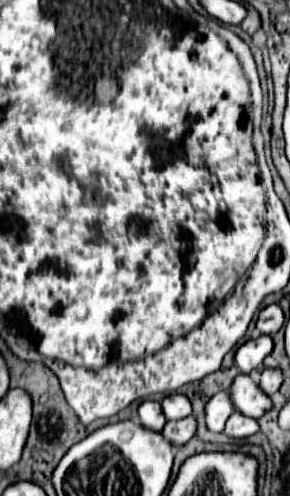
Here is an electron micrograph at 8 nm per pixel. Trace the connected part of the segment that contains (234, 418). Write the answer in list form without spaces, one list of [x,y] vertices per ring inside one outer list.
[[[233,411],[233,415],[227,419],[227,425],[225,425],[225,433],[229,437],[249,437],[249,435],[255,435],[257,431],[259,431],[257,419],[251,419],[239,411]]]

